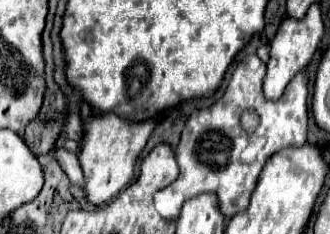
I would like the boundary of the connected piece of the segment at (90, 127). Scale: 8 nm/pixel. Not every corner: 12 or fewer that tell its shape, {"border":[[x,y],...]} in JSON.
{"border":[[115,113],[83,127],[85,199],[103,205],[133,177],[155,121]]}

